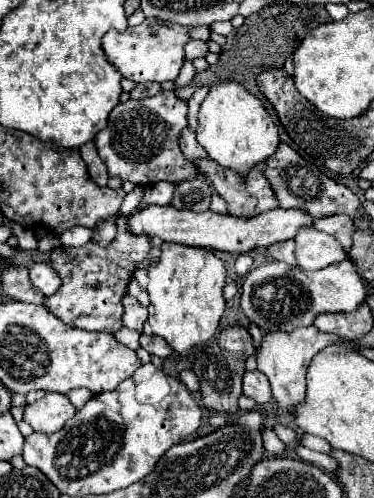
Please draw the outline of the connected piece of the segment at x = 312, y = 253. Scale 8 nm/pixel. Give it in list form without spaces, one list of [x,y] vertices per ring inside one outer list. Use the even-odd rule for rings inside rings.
[[[311,225],[301,229],[295,241],[295,257],[301,269],[323,269],[347,259],[347,253],[343,251],[341,243],[335,241],[335,237],[329,237],[327,233],[321,233]]]

